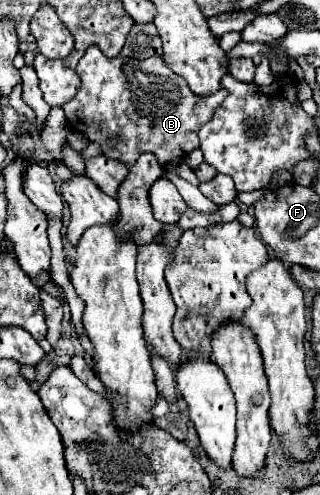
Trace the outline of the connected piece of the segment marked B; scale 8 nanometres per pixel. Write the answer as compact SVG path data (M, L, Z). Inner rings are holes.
M90 46L86 54L80 58L76 66L76 74L82 80L80 90L72 100L68 100L62 108L66 112L66 118L70 122L72 130L80 130L86 134L90 142L98 142L104 148L104 154L108 158L122 160L124 164L132 166L140 154L154 152L158 156L158 162L164 166L174 160L182 160L184 154L198 148L198 130L214 116L216 108L226 100L228 90L220 88L218 92L200 98L194 96L192 90L186 86L186 80L174 74L162 60L162 56L150 56L148 60L132 60L124 56L108 58L102 54L98 46ZM108 138L114 138L118 142L106 142Z

